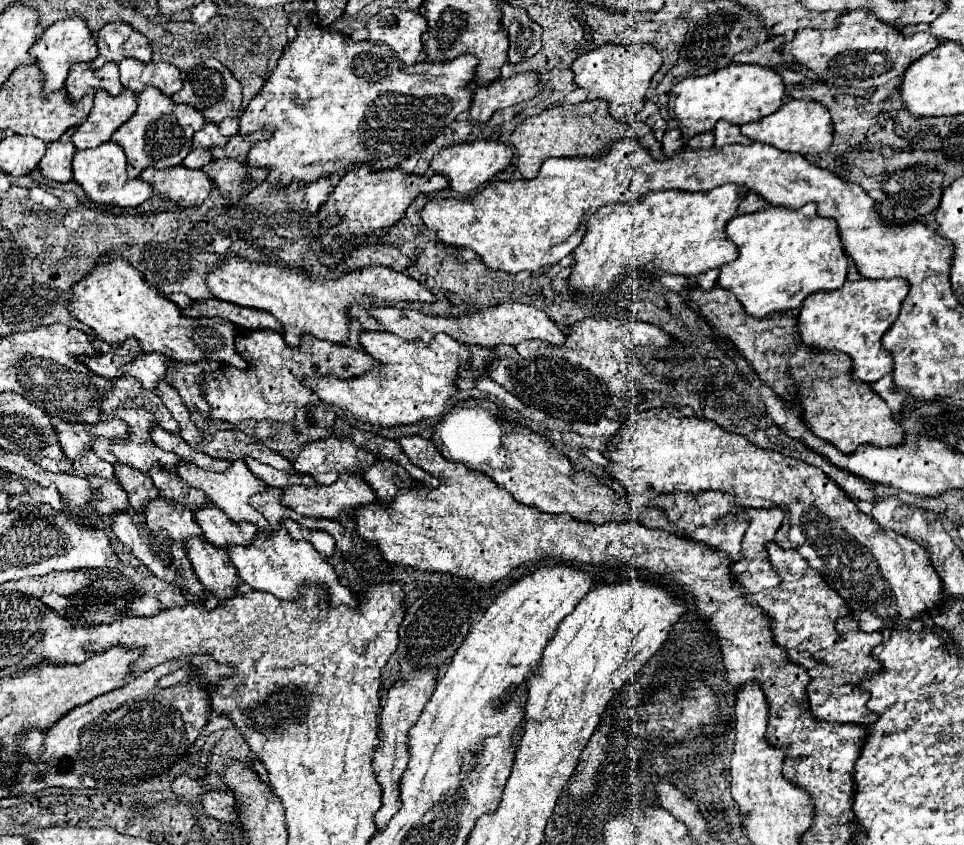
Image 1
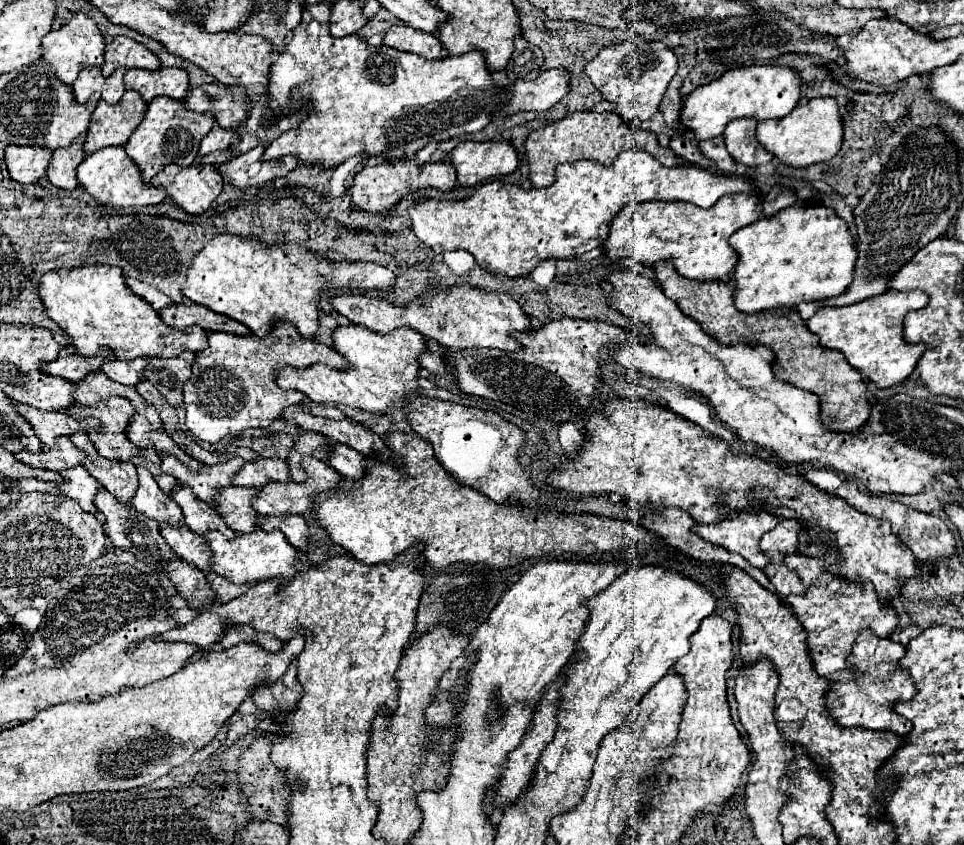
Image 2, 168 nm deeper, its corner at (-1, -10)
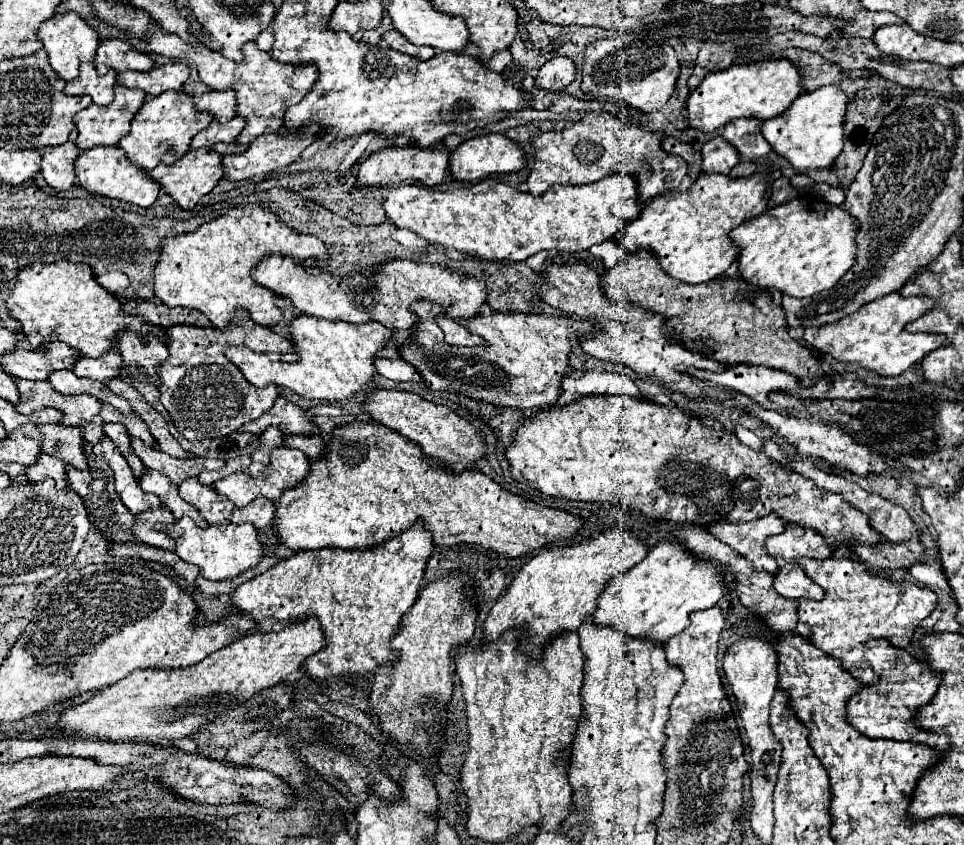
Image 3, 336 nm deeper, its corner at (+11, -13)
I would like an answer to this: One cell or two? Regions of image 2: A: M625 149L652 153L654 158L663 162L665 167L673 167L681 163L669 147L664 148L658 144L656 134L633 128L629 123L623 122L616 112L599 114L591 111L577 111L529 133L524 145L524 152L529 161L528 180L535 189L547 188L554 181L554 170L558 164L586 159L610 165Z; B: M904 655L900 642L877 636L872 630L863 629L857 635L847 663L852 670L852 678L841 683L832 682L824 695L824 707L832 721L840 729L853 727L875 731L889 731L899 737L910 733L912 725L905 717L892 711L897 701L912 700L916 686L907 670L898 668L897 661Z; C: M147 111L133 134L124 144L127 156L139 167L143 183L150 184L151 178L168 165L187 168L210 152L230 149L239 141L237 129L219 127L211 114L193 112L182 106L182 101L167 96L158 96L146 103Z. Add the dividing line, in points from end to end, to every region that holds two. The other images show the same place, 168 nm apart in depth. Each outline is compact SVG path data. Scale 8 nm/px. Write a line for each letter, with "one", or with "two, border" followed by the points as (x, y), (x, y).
A: one
B: one
C: two, border (215, 122), (199, 142), (197, 151), (199, 157)

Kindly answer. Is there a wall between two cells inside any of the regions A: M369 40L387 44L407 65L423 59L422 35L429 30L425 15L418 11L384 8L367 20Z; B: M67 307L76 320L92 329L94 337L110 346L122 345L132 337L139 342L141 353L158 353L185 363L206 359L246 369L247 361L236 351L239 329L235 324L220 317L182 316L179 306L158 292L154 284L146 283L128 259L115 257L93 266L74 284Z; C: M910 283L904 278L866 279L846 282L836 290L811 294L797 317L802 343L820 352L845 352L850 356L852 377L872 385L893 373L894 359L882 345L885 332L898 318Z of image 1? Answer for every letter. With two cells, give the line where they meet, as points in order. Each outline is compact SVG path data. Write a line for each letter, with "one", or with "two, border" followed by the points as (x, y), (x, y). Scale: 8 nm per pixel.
A: one
B: one
C: one

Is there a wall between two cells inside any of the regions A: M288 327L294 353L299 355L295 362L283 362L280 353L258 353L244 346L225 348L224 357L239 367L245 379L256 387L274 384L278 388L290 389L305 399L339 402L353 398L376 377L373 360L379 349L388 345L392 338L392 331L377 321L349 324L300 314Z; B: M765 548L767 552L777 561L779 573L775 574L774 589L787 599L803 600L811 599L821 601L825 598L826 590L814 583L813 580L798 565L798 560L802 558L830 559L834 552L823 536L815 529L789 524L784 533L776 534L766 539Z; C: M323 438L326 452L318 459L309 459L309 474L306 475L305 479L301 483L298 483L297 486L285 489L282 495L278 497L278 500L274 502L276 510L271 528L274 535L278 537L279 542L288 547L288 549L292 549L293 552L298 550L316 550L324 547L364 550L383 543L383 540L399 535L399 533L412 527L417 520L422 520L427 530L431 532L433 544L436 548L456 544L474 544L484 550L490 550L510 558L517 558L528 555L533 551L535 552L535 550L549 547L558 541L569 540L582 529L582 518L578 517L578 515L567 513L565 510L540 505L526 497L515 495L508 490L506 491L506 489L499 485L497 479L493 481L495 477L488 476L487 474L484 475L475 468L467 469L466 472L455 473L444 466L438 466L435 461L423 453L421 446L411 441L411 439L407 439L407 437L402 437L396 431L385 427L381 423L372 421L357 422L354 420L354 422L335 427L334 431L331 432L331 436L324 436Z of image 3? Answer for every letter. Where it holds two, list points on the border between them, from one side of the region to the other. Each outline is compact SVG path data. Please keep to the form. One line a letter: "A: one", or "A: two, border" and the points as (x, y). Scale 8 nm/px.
A: one
B: one
C: one

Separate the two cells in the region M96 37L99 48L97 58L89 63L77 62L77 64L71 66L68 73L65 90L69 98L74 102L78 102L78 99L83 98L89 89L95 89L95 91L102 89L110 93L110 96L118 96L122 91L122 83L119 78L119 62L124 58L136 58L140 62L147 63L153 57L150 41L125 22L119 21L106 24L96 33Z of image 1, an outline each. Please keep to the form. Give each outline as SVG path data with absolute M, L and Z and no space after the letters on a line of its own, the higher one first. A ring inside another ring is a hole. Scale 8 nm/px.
M112 22L96 33L99 53L90 67L100 69L107 62L119 63L124 58L136 58L140 62L150 62L153 50L150 41L138 30L125 22Z
M77 62L71 66L65 83L69 98L78 102L89 89L106 90L110 96L118 96L122 91L119 78L119 63L107 62L100 69L93 70L88 62Z

